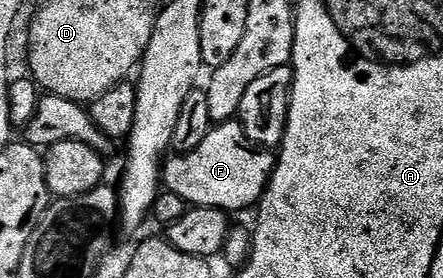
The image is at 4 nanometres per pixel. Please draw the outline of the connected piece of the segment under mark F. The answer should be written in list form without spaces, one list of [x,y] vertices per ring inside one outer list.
[[[237,121],[211,126],[208,137],[204,137],[197,151],[178,153],[173,157],[167,158],[164,163],[162,181],[165,190],[176,193],[176,197],[183,199],[190,207],[215,207],[227,213],[242,211],[250,206],[253,208],[261,200],[270,178],[274,175],[276,162],[275,152],[251,141],[244,133],[241,123]]]

